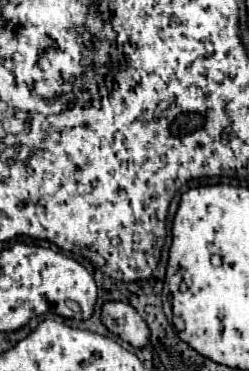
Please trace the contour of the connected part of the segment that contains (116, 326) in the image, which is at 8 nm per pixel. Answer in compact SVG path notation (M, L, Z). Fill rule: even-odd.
M120 301L106 303L102 307L102 323L108 327L108 331L118 335L134 349L142 349L150 345L150 329L146 321L128 303L120 303Z

